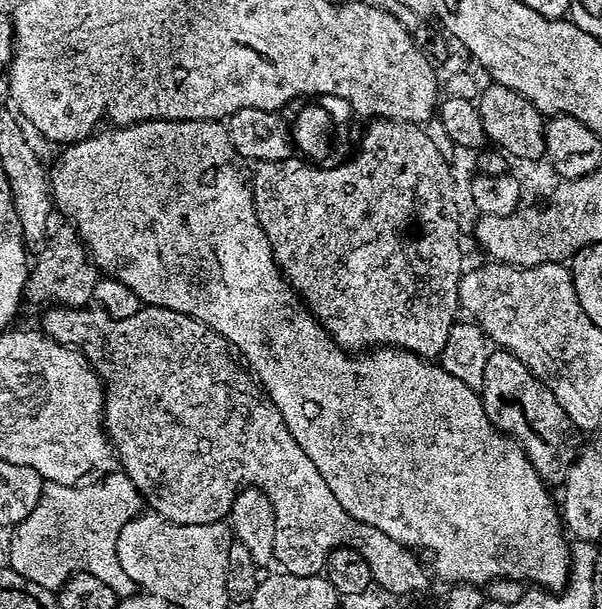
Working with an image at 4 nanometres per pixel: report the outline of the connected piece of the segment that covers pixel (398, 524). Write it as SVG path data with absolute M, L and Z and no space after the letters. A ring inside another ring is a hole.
M145 119L141 123L113 125L108 129L110 131L98 130L88 139L66 146L62 150L65 152L62 153L61 160L52 164L51 199L56 210L58 207L63 214L75 219L73 221L77 234L89 244L95 255L101 255L103 262L126 263L133 270L133 292L142 301L149 305L175 308L202 319L224 336L238 352L241 350L245 354L244 362L251 368L268 399L279 409L291 437L299 441L299 449L303 449L303 453L311 457L315 469L319 469L319 473L323 475L323 481L331 485L331 493L335 493L339 505L343 505L343 509L347 509L351 517L367 525L375 525L375 529L383 529L387 537L395 537L395 541L414 552L426 551L433 558L432 574L446 579L446 584L484 585L483 583L489 583L492 579L526 579L529 582L526 584L554 593L562 591L571 570L571 547L568 542L565 544L567 535L563 530L563 520L555 495L553 499L546 480L533 460L525 454L512 434L497 430L497 426L485 412L485 404L481 401L478 388L469 387L459 377L452 376L440 362L422 359L414 351L392 345L378 346L368 353L361 353L356 359L355 356L348 355L350 352L326 331L320 319L291 286L290 280L286 276L285 280L277 268L277 259L273 256L274 240L260 221L250 176L247 171L245 175L241 168L243 163L233 147L228 126L216 119Z

